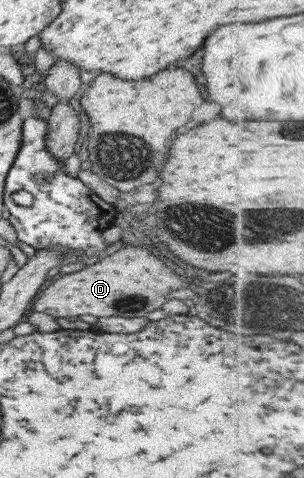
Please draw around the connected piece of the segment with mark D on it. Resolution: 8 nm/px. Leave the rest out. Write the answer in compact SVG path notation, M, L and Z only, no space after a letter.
M140 248L116 250L92 265L85 265L78 272L56 276L54 279L32 300L31 311L65 319L82 315L96 319L108 316L145 317L170 300L170 292L184 288L191 281L184 274L174 274L168 270L162 260L156 258L156 254Z

